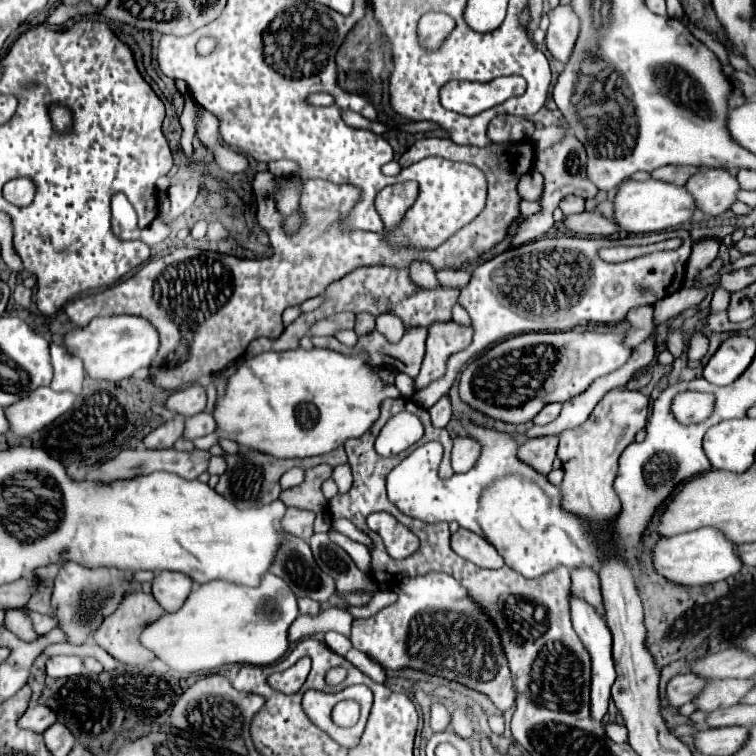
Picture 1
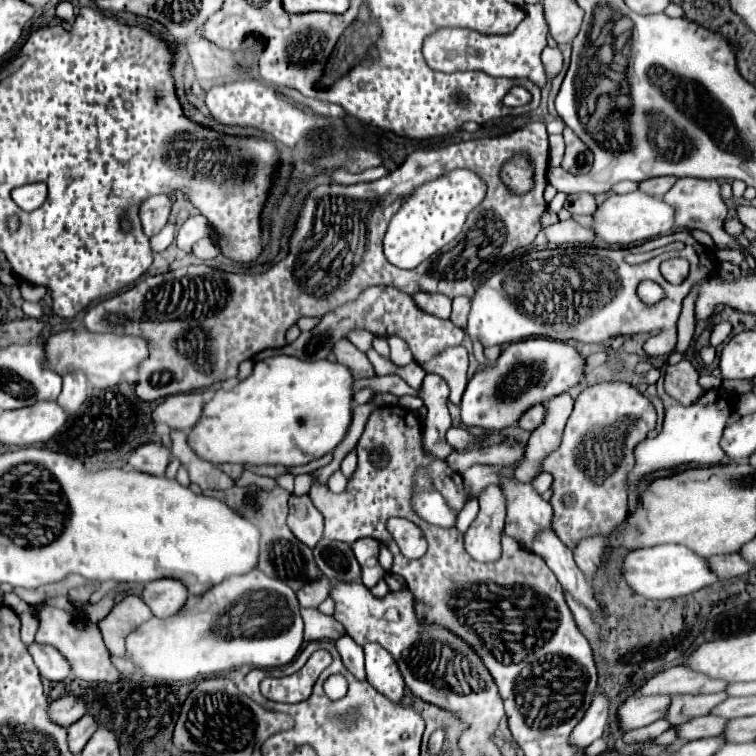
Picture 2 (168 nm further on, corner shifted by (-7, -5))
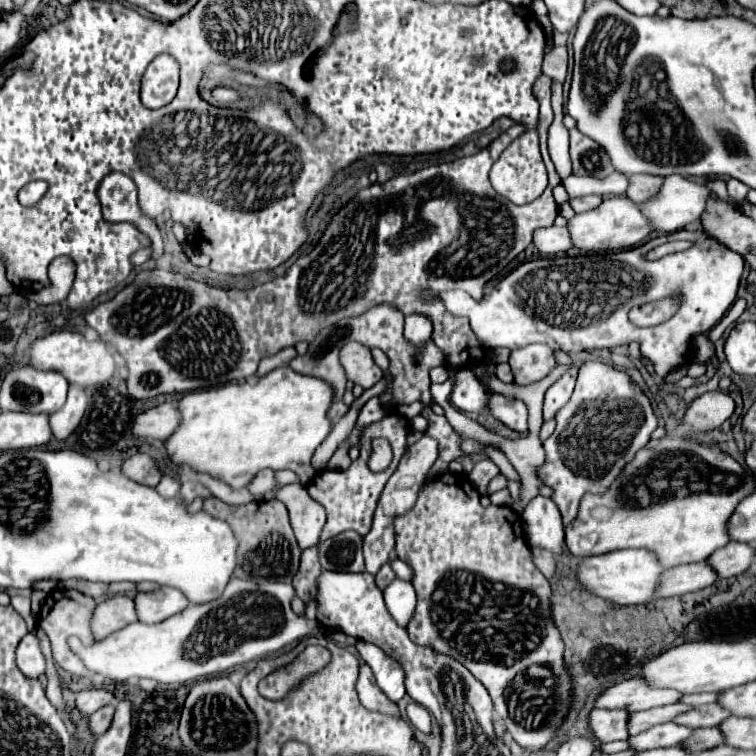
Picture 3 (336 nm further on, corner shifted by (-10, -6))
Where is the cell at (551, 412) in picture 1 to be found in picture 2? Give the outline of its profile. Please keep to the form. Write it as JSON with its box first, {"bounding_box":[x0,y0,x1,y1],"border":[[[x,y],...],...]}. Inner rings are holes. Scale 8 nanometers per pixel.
{"bounding_box":[518,405,544,431],"border":[[[536,405],[536,407],[528,409],[528,413],[524,413],[524,417],[520,417],[518,427],[532,431],[542,423],[542,419],[544,419],[544,405]]]}

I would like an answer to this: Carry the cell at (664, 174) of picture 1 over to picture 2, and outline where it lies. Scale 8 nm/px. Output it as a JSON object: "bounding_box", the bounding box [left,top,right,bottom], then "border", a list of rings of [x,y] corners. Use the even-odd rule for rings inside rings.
{"bounding_box":[638,177,676,197],"border":[[[654,177],[654,179],[646,179],[638,183],[638,191],[648,193],[652,197],[662,197],[672,185],[674,185],[676,177]]]}

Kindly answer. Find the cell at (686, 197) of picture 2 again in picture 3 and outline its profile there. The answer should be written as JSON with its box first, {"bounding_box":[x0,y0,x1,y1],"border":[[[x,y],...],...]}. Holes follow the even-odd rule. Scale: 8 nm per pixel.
{"bounding_box":[641,176,709,234],"border":[[[667,176],[661,192],[651,202],[641,204],[641,210],[651,218],[655,230],[669,234],[685,228],[689,222],[701,220],[709,194],[709,188],[703,184],[683,176]]]}

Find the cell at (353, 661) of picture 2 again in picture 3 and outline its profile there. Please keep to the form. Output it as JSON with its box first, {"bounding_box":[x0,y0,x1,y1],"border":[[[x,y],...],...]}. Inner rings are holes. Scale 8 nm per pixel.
{"bounding_box":[357,664,399,714],"border":[[[367,664],[359,666],[359,678],[357,678],[357,694],[365,708],[371,710],[385,710],[389,714],[399,714],[397,704],[391,704],[389,698],[375,686],[375,678],[371,674],[371,668]]]}

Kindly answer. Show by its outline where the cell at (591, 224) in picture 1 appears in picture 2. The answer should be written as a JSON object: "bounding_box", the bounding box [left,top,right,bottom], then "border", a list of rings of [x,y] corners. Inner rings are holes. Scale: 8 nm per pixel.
{"bounding_box":[544,219,594,245],"border":[[[574,219],[568,221],[558,221],[550,227],[544,229],[546,239],[550,245],[582,245],[582,243],[592,243],[594,241],[594,233],[592,229],[580,227]]]}

